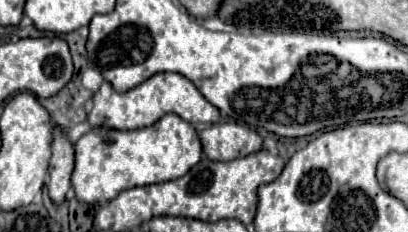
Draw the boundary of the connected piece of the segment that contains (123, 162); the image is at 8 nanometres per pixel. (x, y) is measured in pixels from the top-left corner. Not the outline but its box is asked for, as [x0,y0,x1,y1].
[71,114,203,204]

